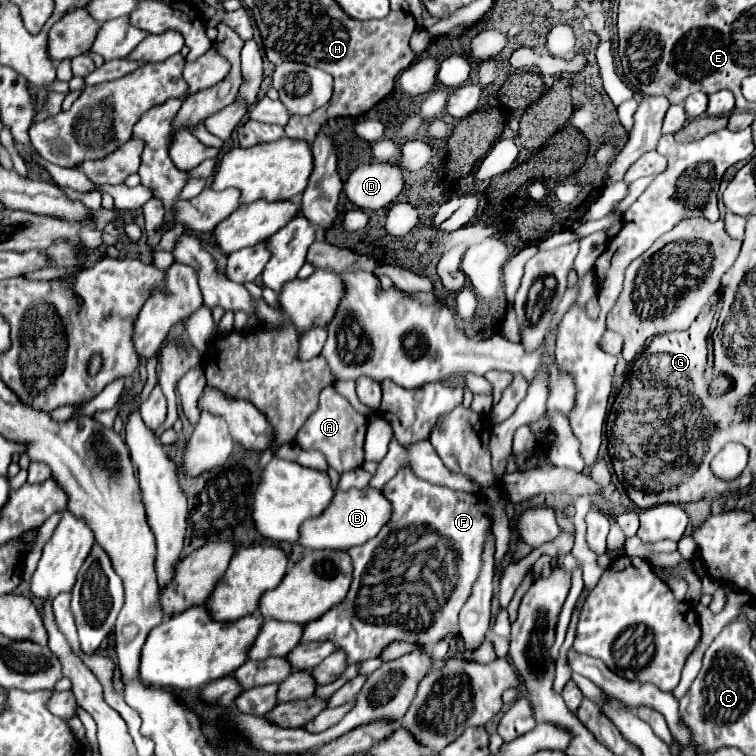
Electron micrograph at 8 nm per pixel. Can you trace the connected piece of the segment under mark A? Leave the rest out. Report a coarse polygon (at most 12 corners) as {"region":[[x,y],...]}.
{"region":[[334,391],[294,443],[338,473],[364,463],[364,417]]}

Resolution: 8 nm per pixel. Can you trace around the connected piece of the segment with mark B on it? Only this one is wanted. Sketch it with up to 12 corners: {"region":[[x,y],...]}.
{"region":[[336,491],[330,507],[300,525],[298,545],[364,545],[388,523],[382,491]]}

